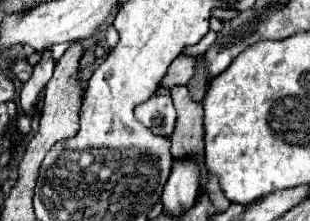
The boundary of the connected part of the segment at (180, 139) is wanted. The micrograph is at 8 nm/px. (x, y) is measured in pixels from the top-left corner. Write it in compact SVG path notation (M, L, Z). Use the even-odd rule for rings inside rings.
M185 85L171 87L171 99L177 109L177 123L171 139L175 159L203 153L203 107L195 103Z

